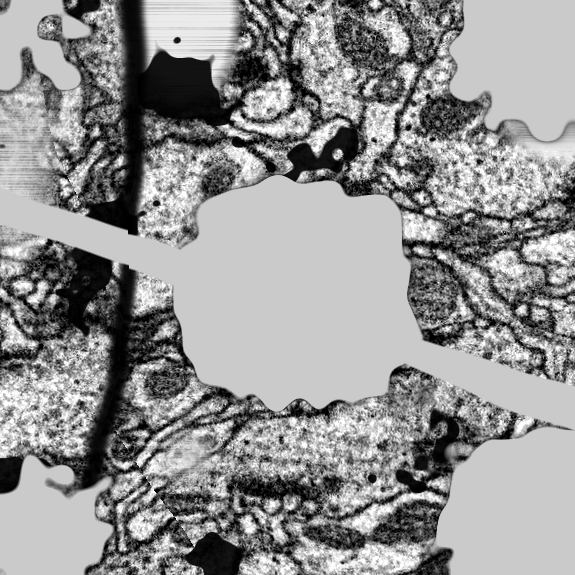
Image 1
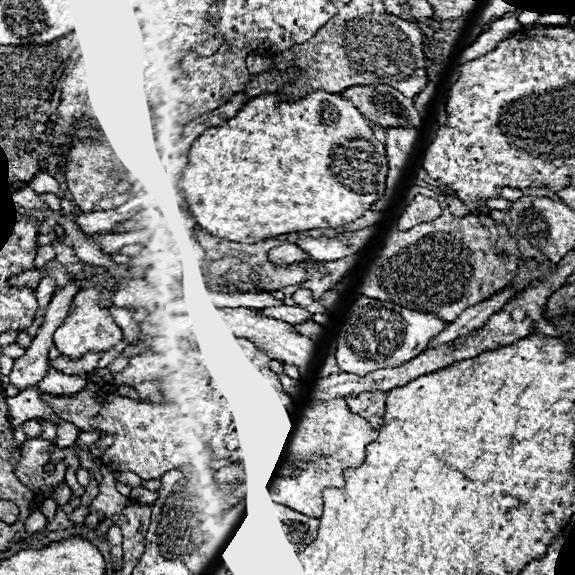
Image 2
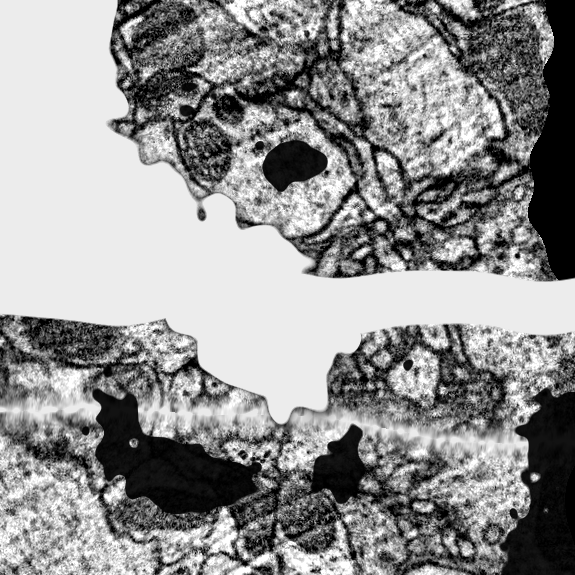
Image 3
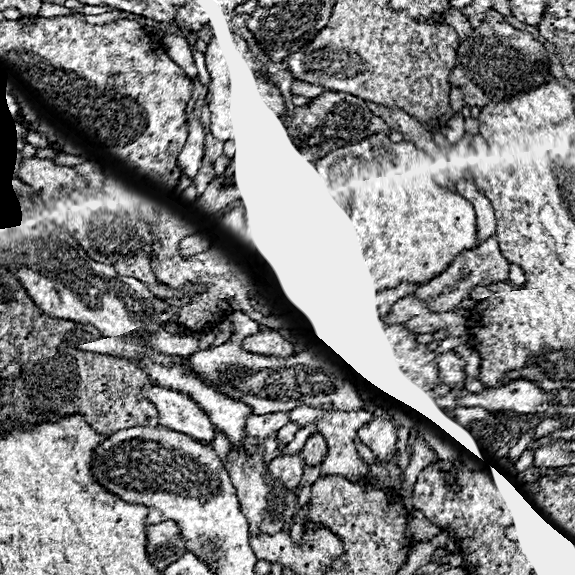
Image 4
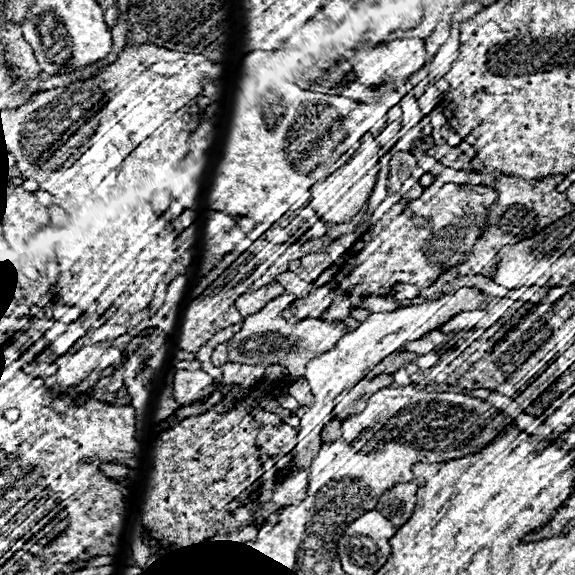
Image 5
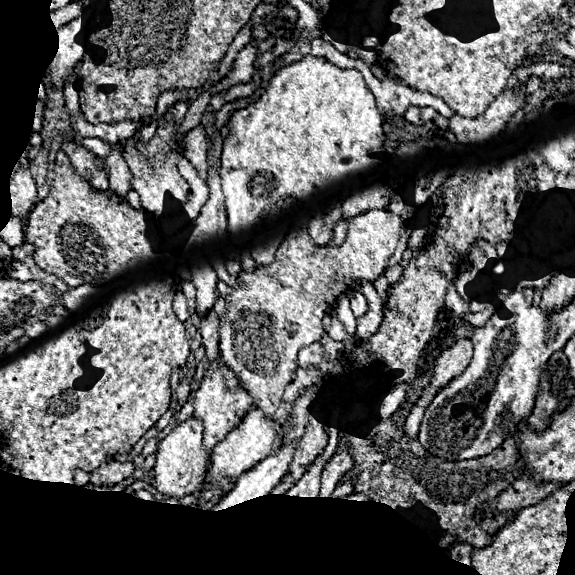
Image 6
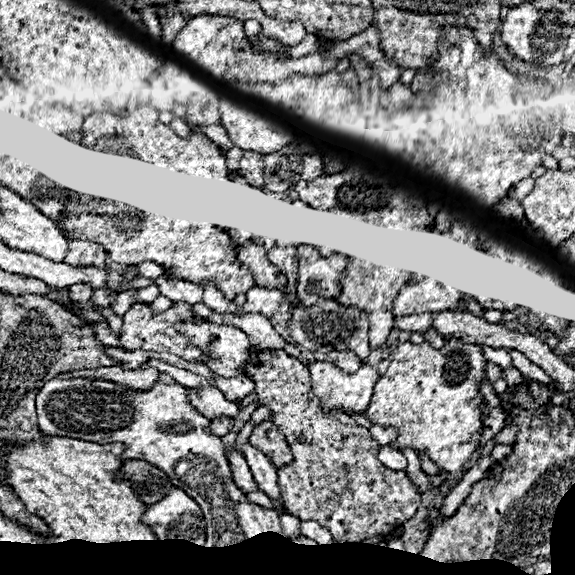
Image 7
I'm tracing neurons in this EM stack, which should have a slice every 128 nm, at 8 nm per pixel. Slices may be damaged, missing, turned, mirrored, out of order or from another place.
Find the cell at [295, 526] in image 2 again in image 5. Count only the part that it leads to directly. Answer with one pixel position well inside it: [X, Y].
[399, 504]

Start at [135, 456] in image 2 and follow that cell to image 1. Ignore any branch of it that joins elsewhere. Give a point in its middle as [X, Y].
[144, 526]

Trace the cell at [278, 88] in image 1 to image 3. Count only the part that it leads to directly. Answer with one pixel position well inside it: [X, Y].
[185, 31]

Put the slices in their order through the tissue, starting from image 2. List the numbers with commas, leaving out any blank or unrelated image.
2, 3, 4, 5, 7, 6, 1

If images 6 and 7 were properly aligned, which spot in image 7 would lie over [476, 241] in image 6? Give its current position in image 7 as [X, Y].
[239, 384]

